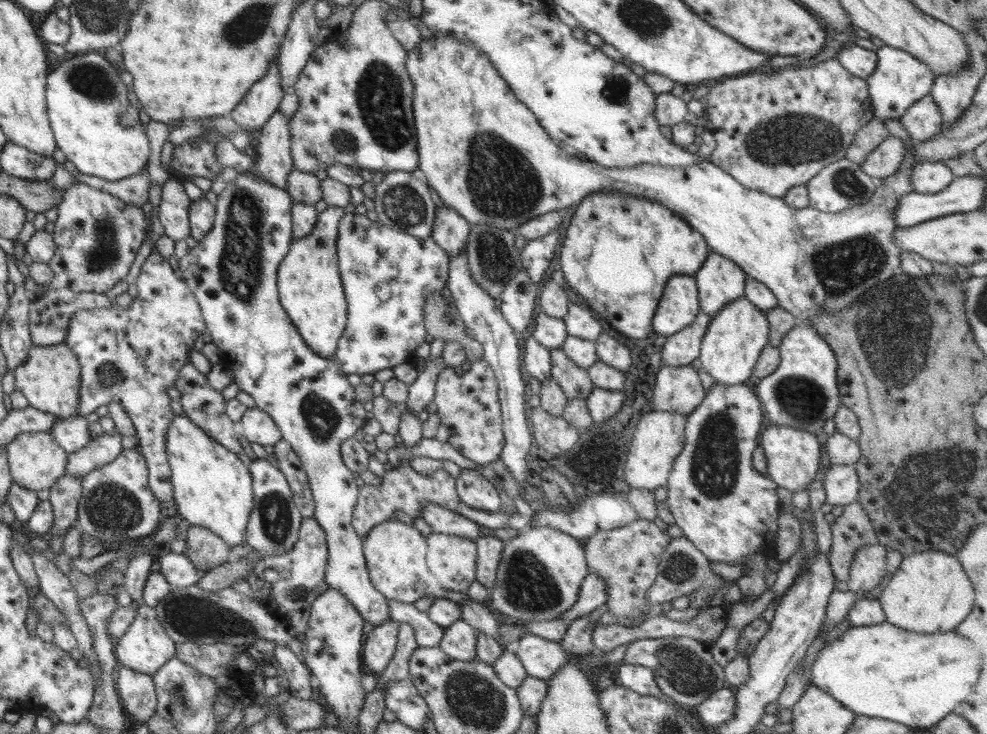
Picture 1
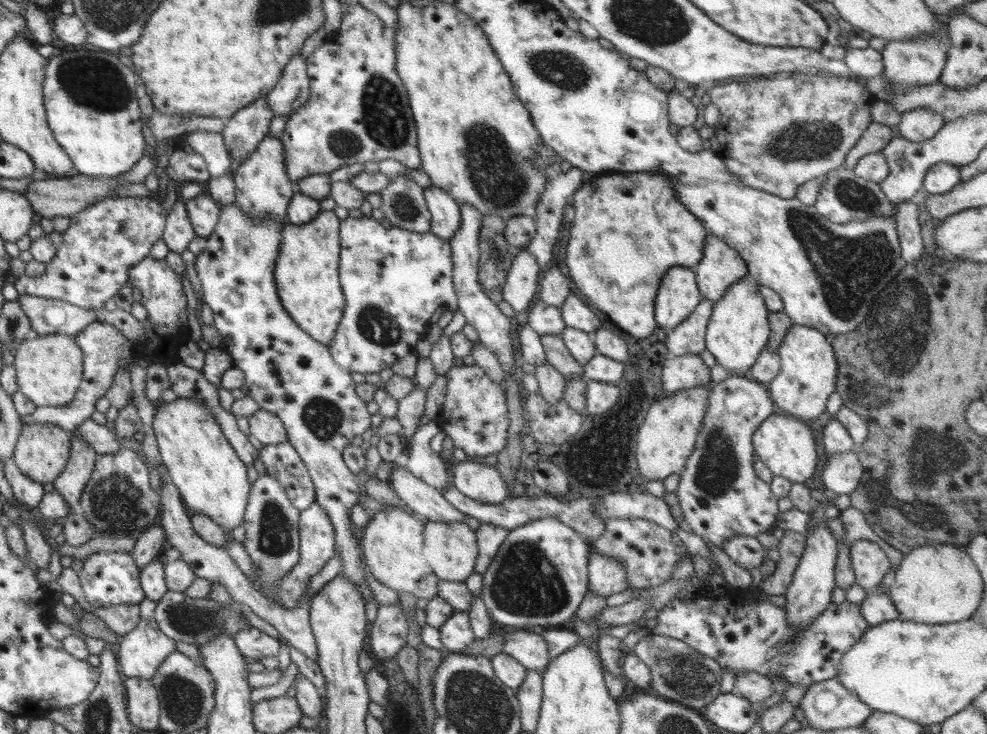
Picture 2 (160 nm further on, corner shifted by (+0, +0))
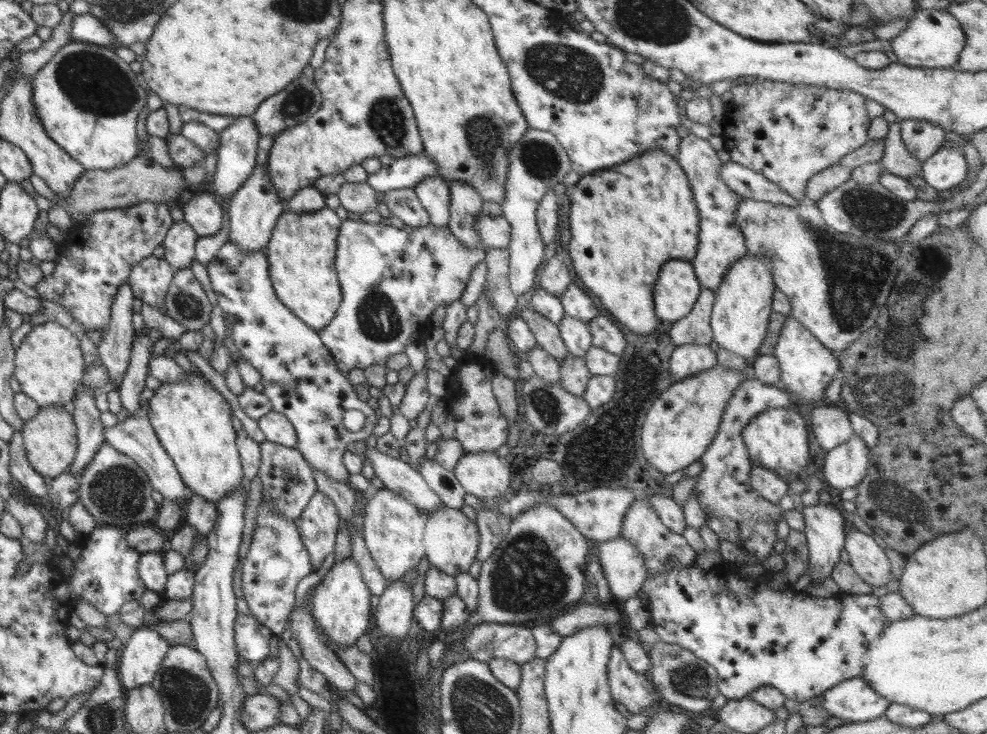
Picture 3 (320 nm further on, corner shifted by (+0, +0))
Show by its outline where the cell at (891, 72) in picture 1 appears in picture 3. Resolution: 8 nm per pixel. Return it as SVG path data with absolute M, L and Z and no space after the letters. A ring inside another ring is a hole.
M919 8L907 22L907 27L891 41L897 62L907 67L948 68L956 66L964 48L966 35L960 23L946 9Z

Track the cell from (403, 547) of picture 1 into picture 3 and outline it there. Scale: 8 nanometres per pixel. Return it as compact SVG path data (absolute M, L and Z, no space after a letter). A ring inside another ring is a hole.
M386 487L376 490L363 510L362 534L380 573L389 581L404 580L409 569L424 560L423 536L428 516Z

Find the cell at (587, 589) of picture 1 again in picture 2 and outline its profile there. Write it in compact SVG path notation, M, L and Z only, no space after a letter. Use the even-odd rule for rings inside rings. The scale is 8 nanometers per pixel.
M592 550L588 561L588 589L605 599L627 590L628 581L622 565L619 560Z

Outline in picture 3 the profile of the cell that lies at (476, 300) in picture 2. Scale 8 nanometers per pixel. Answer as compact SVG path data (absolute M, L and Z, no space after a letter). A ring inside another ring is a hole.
M452 181L449 189L451 199L447 227L464 246L471 249L482 249L483 244L475 229L477 216L483 205L481 196L468 183L462 181Z

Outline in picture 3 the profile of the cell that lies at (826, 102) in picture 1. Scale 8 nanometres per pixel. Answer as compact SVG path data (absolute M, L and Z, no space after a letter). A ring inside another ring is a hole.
M756 80L752 84L732 85L732 99L726 104L724 112L723 133L721 134L725 141L725 149L728 150L731 158L731 164L742 165L750 170L756 171L760 175L764 175L768 180L778 184L783 191L795 198L798 202L806 201L807 199L807 184L810 177L817 172L823 171L825 168L836 164L843 156L849 152L860 148L869 140L869 124L871 123L870 115L867 113L864 98L857 92L852 92L850 89L834 89L814 85L794 85L784 82L773 82L772 80Z

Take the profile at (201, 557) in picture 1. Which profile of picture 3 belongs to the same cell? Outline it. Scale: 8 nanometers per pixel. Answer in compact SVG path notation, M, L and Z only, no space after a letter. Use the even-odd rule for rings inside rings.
M196 493L186 500L183 511L183 522L194 527L202 536L214 528L218 513L215 503L199 497Z

